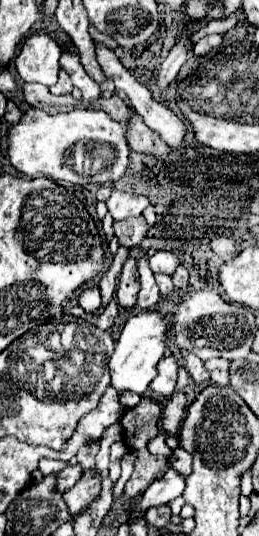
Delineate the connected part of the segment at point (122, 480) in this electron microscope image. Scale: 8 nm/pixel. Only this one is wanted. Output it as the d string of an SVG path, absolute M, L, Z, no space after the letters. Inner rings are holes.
M128 451L121 460L121 475L113 488L113 496L115 500L121 496L122 492L124 491L126 482L129 480L133 473L133 464L135 458L135 452Z

